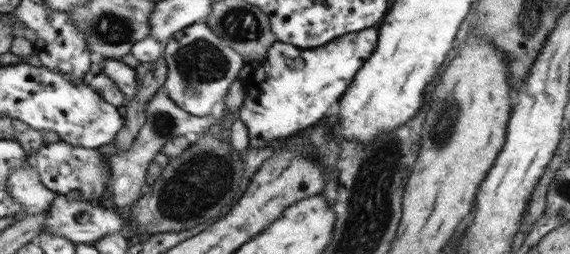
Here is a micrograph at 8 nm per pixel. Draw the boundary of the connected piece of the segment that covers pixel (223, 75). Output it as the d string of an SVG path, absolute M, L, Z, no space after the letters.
M205 23L183 27L163 42L163 59L167 68L164 89L182 112L193 117L205 117L216 112L228 91L240 84L238 74L244 65L240 54L234 53L224 38L220 38Z

